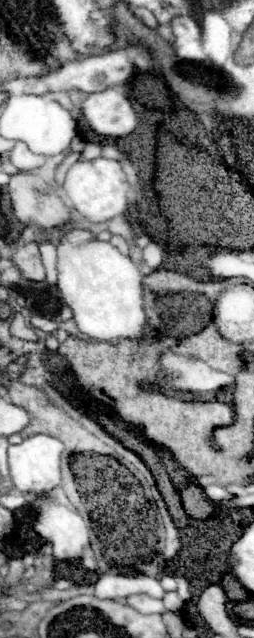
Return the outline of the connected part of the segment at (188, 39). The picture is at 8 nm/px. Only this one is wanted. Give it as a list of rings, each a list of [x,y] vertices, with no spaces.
[[[178,16],[170,22],[174,34],[174,54],[182,60],[202,60],[202,28],[190,16]]]

